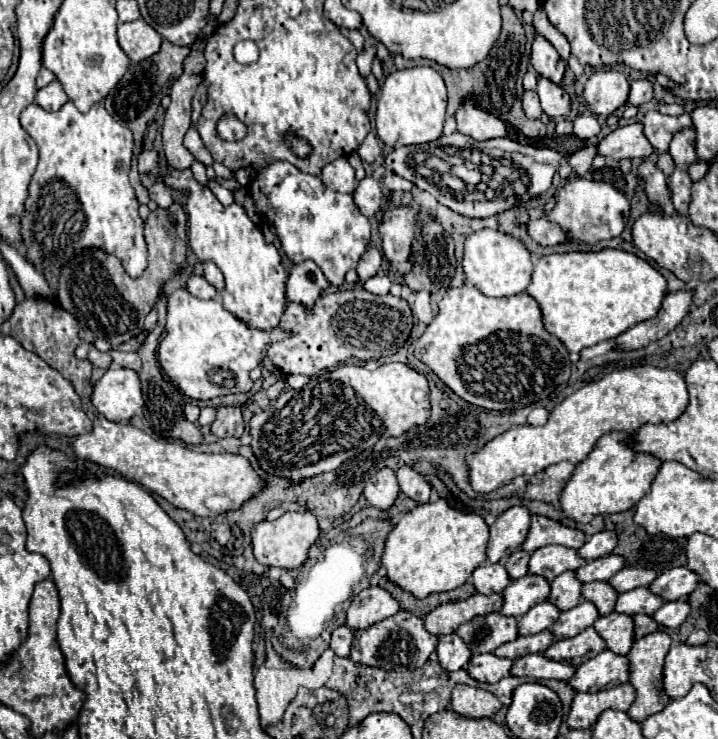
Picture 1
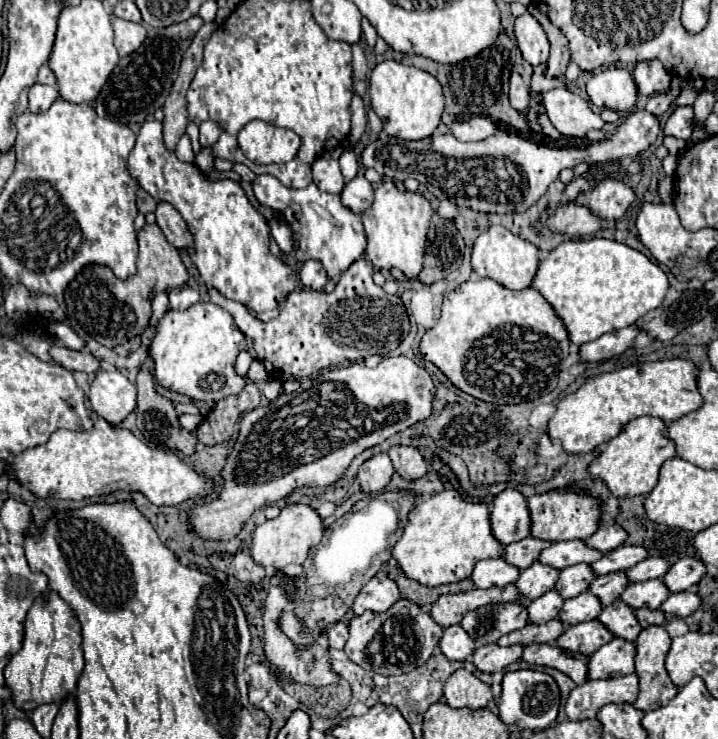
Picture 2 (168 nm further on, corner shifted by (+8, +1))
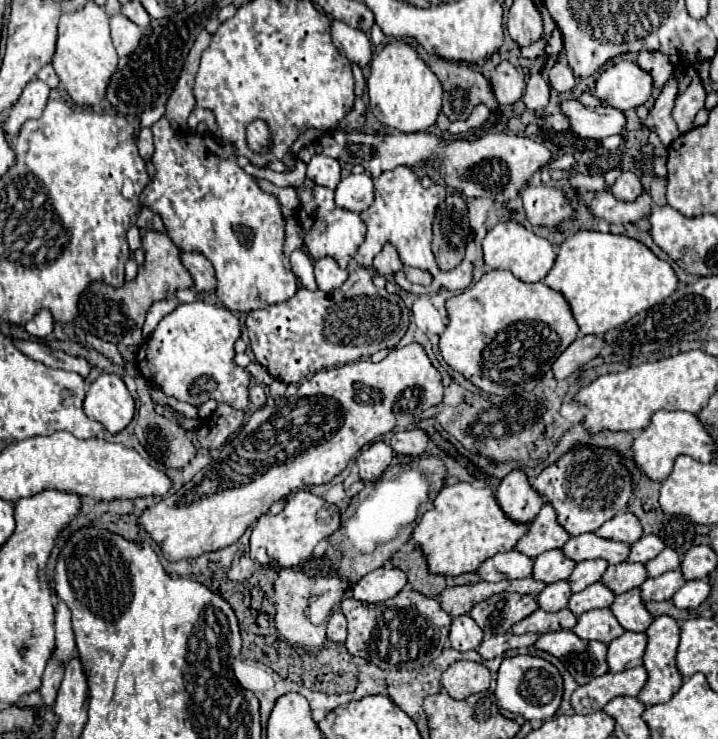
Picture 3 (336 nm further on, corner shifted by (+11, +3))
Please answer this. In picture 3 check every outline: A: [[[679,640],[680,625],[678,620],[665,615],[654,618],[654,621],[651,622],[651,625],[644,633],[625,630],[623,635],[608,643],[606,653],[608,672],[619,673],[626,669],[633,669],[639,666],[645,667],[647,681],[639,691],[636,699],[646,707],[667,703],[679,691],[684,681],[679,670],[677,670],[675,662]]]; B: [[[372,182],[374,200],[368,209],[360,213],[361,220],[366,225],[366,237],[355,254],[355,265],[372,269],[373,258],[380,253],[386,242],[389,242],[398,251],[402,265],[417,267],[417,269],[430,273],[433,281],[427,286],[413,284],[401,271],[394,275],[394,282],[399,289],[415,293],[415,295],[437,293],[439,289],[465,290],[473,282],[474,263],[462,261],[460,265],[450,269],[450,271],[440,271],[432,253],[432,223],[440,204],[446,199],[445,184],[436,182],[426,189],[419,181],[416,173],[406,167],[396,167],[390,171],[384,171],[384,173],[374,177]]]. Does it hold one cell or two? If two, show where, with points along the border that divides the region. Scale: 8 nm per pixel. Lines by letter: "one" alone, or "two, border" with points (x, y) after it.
A: two, border (645, 632), (646, 645), (642, 654), (642, 665)
B: one

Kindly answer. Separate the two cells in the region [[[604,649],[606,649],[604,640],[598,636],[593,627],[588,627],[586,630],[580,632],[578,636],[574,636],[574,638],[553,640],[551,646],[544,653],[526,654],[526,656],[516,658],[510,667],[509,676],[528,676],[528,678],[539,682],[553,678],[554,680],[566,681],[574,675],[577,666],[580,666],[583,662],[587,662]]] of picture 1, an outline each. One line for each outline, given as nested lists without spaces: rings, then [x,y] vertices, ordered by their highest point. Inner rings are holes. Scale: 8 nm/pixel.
[[[588,627],[574,638],[553,640],[543,655],[549,660],[577,667],[604,649],[606,649],[604,640],[598,636],[593,627]]]
[[[543,653],[526,654],[526,656],[520,656],[513,660],[509,676],[528,676],[528,678],[539,682],[553,678],[566,681],[574,675],[575,671],[575,666],[549,660]]]

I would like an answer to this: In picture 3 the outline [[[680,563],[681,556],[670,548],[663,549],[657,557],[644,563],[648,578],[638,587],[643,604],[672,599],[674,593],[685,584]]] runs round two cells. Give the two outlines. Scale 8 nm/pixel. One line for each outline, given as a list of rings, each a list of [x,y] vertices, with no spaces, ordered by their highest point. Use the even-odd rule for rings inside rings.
[[[665,548],[657,557],[645,564],[648,578],[655,578],[667,571],[680,570],[681,556],[673,549]]]
[[[680,570],[667,571],[659,577],[647,578],[638,589],[644,603],[649,601],[670,601],[675,592],[685,584]]]

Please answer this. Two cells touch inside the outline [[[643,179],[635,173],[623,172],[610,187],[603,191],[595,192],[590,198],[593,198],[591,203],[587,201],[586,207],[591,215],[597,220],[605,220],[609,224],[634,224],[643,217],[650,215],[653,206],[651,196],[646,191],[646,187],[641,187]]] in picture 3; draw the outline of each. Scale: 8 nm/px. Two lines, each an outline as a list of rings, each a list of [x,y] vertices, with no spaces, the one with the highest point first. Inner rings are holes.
[[[623,172],[616,181],[608,187],[608,191],[613,194],[618,201],[624,201],[628,203],[630,201],[636,201],[637,197],[642,195],[646,190],[646,187],[641,187],[641,181],[643,179],[637,176],[635,173]]]
[[[608,188],[603,191],[595,192],[591,195],[593,198],[591,203],[587,201],[586,207],[591,215],[597,220],[605,220],[609,224],[634,224],[643,217],[650,215],[653,206],[651,196],[645,190],[642,195],[637,197],[636,201],[624,203],[618,201],[613,194],[608,191]]]

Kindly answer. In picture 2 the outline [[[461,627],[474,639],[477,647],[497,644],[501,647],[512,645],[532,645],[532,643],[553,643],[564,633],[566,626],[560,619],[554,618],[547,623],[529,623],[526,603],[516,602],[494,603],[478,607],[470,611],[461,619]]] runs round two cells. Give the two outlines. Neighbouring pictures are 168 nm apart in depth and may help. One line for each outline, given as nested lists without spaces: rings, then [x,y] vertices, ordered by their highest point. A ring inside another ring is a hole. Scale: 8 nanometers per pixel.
[[[494,603],[478,607],[461,619],[461,627],[477,647],[497,644],[498,639],[520,630],[529,622],[526,603]]]
[[[554,618],[547,623],[529,623],[520,630],[512,631],[498,639],[497,645],[509,647],[512,645],[532,645],[532,643],[553,643],[564,633],[566,626],[560,619]]]

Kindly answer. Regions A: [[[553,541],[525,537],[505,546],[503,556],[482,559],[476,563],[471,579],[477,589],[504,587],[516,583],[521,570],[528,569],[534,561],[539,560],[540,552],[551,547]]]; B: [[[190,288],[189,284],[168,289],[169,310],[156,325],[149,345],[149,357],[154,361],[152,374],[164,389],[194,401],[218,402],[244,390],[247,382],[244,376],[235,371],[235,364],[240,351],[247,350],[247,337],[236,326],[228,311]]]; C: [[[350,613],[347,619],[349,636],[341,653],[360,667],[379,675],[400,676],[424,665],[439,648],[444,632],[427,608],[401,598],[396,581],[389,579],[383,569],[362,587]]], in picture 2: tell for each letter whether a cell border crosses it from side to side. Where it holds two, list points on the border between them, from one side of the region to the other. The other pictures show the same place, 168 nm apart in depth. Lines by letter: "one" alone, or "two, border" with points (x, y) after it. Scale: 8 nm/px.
A: two, border (503, 555), (508, 562), (521, 569)
B: two, border (203, 298), (183, 310), (169, 309)
C: two, border (400, 598), (382, 612), (366, 610), (362, 614), (351, 615)

